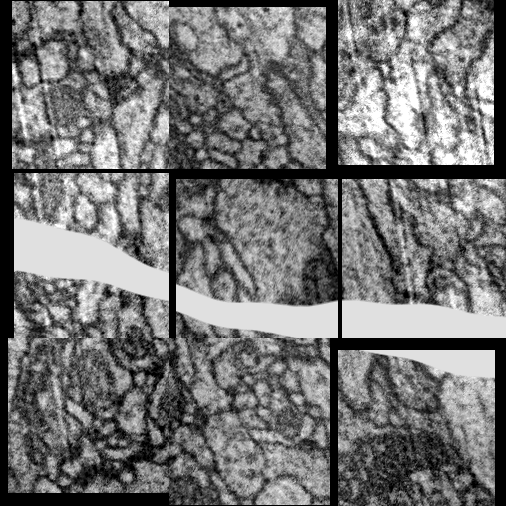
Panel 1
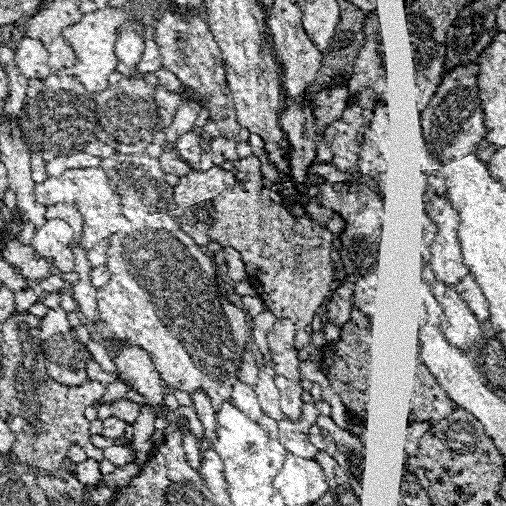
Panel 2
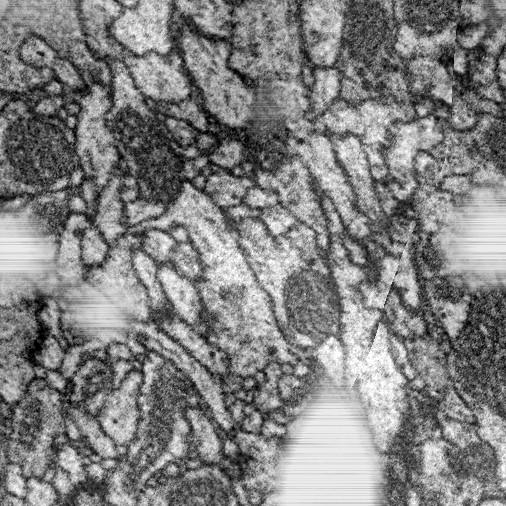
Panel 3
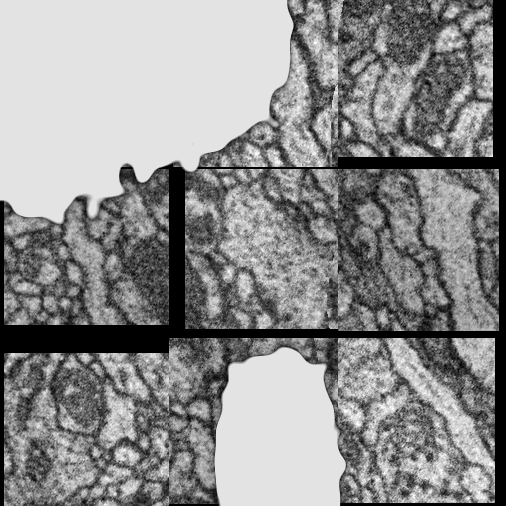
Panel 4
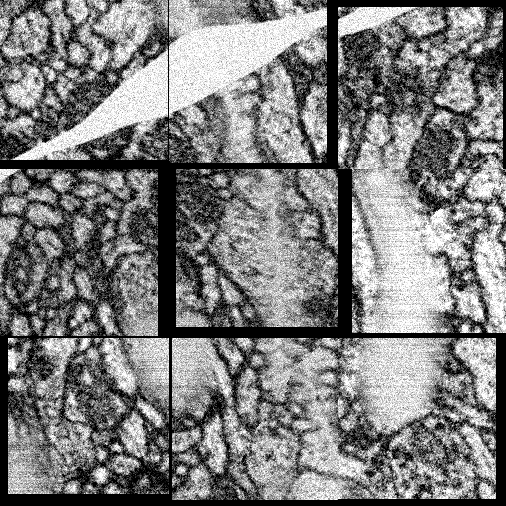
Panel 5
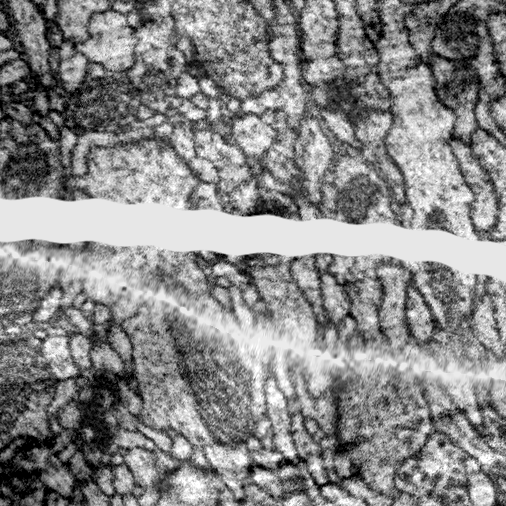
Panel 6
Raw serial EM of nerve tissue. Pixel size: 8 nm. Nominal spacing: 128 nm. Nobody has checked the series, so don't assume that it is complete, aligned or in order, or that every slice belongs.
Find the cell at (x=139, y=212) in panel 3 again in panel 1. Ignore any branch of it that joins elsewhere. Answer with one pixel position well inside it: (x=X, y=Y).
(x=91, y=184)

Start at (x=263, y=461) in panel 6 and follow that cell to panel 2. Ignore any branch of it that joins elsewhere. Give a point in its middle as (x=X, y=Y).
(x=297, y=444)

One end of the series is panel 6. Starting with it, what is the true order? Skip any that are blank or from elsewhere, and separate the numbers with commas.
6, 2, 4, 5, 1, 3

